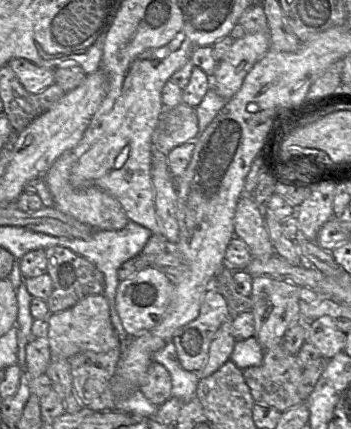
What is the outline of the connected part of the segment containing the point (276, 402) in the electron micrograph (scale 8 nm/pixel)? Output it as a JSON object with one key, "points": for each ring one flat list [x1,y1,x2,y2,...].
{"points":[[275,346,264,351,261,365,245,368,243,376,255,403,272,406,284,412,302,403,299,395,301,372,302,368,296,357,289,354,282,346]]}

